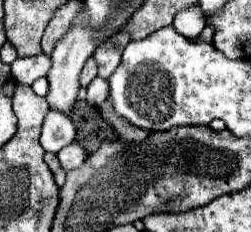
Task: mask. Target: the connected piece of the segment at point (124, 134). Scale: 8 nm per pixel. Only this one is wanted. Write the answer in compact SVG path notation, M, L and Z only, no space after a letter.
M107 98L101 106L99 106L99 112L103 116L103 120L115 130L117 138L123 140L123 142L143 142L151 132L143 130L143 128L133 128L125 118L119 118L113 110L111 110L111 98Z

